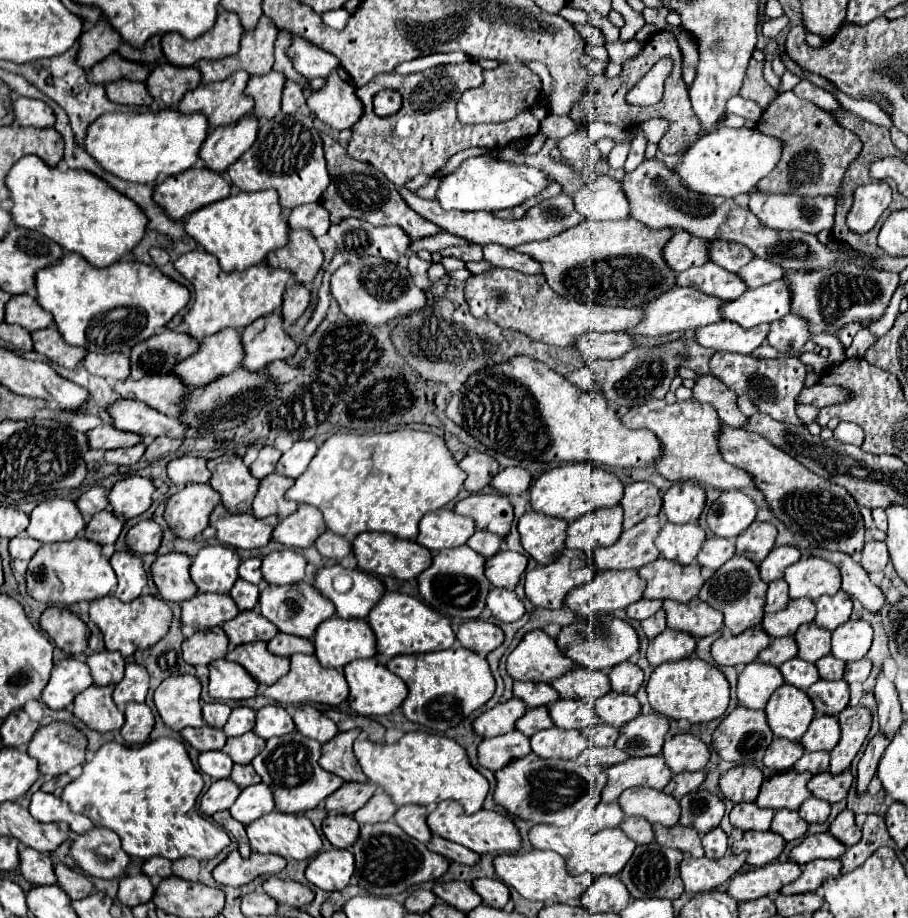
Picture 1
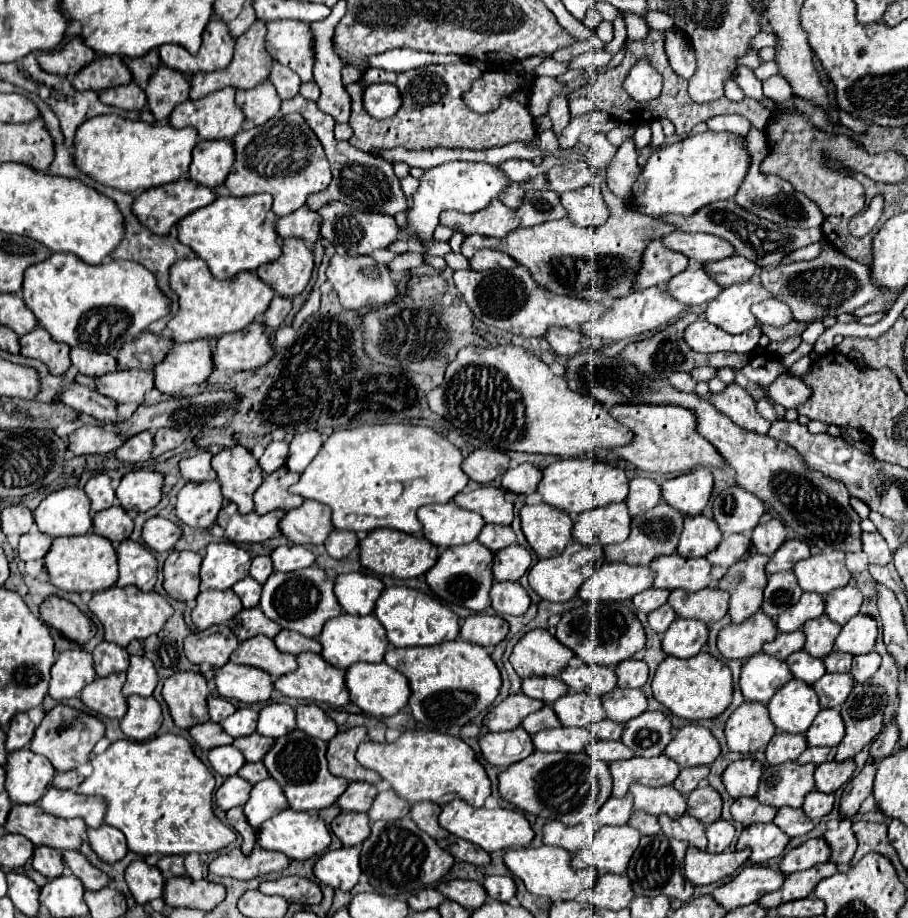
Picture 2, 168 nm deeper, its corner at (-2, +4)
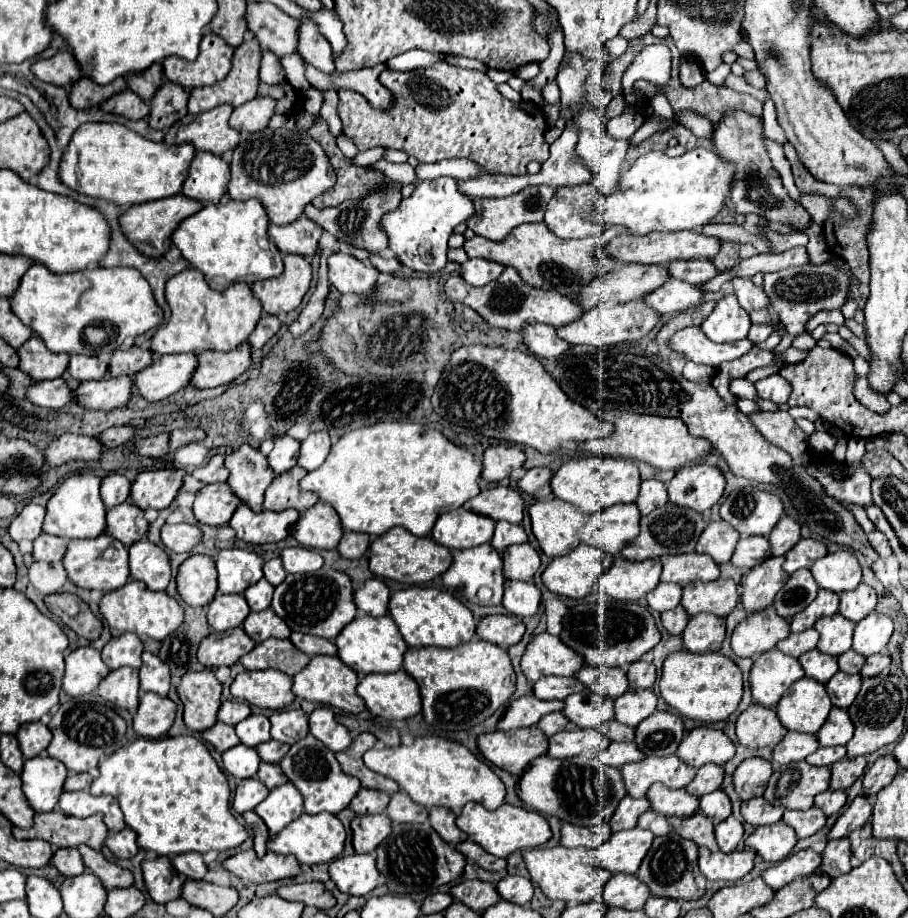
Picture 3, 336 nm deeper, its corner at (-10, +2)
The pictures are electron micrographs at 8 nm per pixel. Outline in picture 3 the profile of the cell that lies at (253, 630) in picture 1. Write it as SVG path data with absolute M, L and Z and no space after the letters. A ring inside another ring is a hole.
M272 608L262 610L262 612L252 612L244 622L244 630L258 644L270 636L274 636L274 638L288 638L290 636L290 628L286 626L286 622L282 622L282 618L278 618L274 614Z

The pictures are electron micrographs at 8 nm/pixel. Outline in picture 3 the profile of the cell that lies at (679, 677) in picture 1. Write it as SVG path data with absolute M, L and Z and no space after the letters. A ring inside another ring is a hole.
M678 650L664 658L658 686L666 704L682 716L700 722L720 722L736 710L742 698L742 672L728 656L718 652L694 654L688 650Z

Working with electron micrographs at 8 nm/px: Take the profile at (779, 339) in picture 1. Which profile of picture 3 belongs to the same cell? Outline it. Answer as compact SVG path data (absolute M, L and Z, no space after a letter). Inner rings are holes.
M732 278L730 282L732 282L734 294L744 310L752 312L754 308L770 308L770 300L764 294L764 290L756 288L750 278Z

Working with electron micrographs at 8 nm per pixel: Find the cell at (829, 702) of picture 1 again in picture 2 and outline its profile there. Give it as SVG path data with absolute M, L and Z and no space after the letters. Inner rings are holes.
M824 674L812 688L818 694L822 708L836 708L850 696L854 678L850 674Z

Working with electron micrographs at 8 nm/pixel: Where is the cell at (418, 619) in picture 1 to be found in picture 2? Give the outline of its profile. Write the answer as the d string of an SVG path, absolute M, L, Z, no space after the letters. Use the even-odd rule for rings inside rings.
M392 586L382 592L382 596L376 602L374 608L376 618L382 622L382 626L388 632L388 640L392 646L434 646L448 640L456 640L460 634L458 616L440 604L436 598L422 594L412 588L404 586Z

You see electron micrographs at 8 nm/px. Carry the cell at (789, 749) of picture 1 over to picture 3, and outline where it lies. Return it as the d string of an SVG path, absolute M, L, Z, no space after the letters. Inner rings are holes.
M786 732L786 736L776 744L772 760L776 766L804 760L808 754L818 750L818 740L814 734L804 732Z

